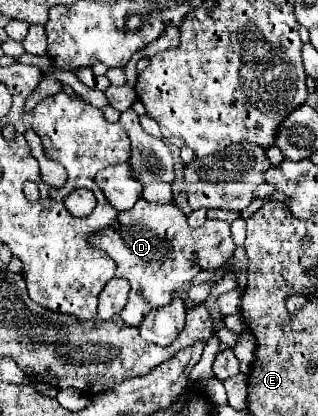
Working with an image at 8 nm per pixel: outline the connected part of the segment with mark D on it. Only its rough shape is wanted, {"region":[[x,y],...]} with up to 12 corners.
{"region":[[140,197],[88,241],[130,281],[140,325],[236,249],[230,223],[190,229]]}

